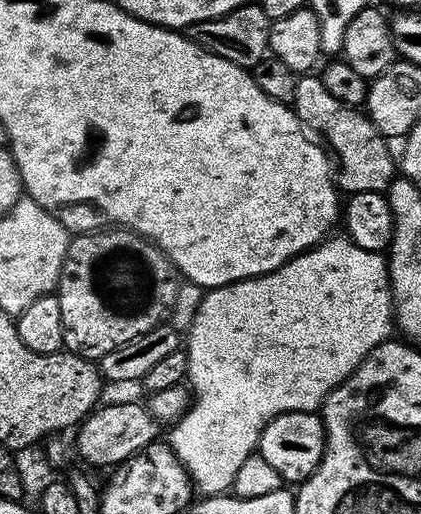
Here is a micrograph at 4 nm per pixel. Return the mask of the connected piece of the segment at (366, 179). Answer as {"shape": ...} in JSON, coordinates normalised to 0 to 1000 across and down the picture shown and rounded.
{"shape":[[[717,146],[703,161],[703,185],[694,210],[720,245],[739,261],[755,259],[753,272],[762,276],[784,307],[784,333],[793,358],[815,377],[914,375],[941,342],[941,305],[926,300],[919,268],[867,218],[808,200],[791,185],[779,185],[779,169],[770,169],[762,148]]]}

